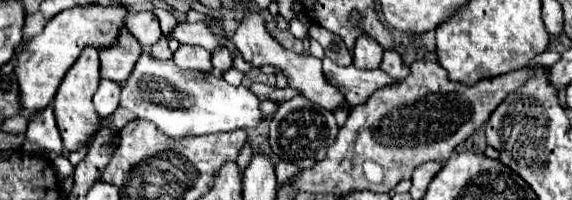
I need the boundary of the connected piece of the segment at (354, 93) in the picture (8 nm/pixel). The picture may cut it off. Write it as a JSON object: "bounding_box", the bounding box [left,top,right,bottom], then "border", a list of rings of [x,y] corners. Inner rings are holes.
{"bounding_box":[323,58,401,106],"border":[[[329,58],[323,60],[323,72],[325,72],[327,80],[345,94],[345,98],[351,106],[365,104],[367,98],[375,90],[401,82],[401,80],[391,78],[383,70],[357,70],[355,66],[343,68],[343,66],[337,66],[335,62],[331,62]]]}

